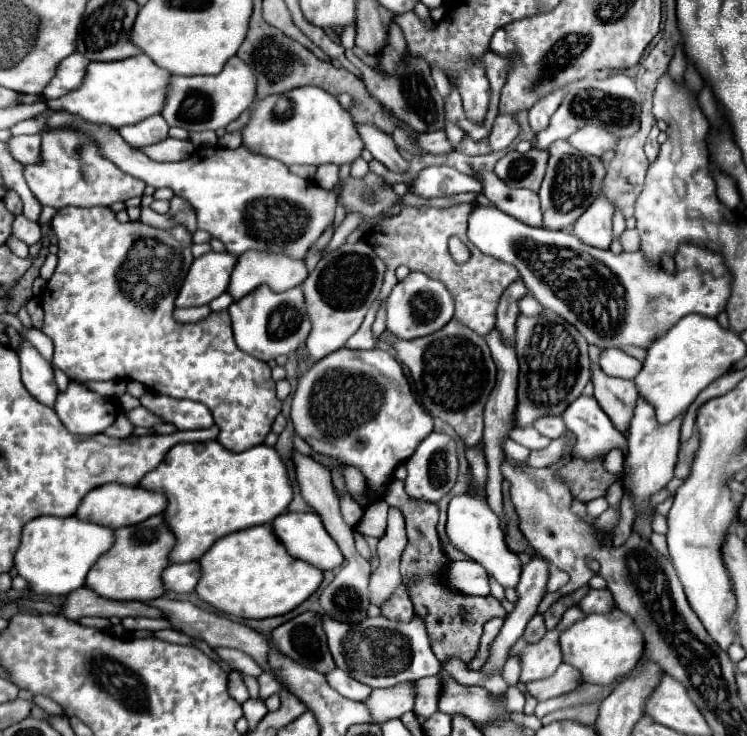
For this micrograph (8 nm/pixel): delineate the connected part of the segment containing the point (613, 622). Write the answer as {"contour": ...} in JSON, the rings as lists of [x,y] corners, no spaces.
{"contour":[[[619,608],[609,614],[591,614],[577,620],[561,632],[559,644],[563,650],[563,662],[575,666],[583,674],[585,682],[591,684],[609,684],[613,678],[629,674],[643,654],[641,630],[635,626],[633,618]]]}

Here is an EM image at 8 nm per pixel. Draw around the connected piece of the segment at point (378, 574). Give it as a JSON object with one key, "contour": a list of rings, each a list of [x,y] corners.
{"contour":[[[389,508],[389,520],[387,520],[387,532],[379,538],[377,544],[377,556],[379,556],[379,566],[369,578],[369,594],[373,604],[381,604],[385,598],[389,598],[401,582],[399,574],[399,558],[401,552],[407,544],[405,536],[405,522],[403,514],[399,510]]]}

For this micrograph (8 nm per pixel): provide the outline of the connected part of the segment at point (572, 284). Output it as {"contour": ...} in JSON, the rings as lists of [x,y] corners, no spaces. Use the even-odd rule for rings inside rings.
{"contour":[[[475,206],[473,214],[469,216],[469,240],[489,256],[495,256],[503,262],[513,264],[519,270],[519,276],[531,290],[531,294],[543,304],[543,308],[559,314],[567,322],[571,322],[589,344],[599,348],[619,348],[619,346],[639,346],[649,348],[657,338],[661,338],[669,326],[673,326],[679,318],[697,312],[703,316],[717,316],[725,310],[729,298],[729,272],[723,264],[723,258],[711,250],[699,248],[695,244],[681,244],[679,252],[675,254],[677,272],[667,274],[663,268],[647,266],[641,252],[621,252],[613,254],[611,250],[599,250],[593,246],[583,244],[573,234],[561,230],[547,230],[547,228],[533,228],[527,226],[513,216],[501,212],[495,206]]]}

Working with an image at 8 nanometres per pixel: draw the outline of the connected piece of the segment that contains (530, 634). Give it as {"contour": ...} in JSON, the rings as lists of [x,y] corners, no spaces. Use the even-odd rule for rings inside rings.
{"contour":[[[535,614],[531,620],[529,620],[529,624],[527,624],[527,628],[525,628],[525,632],[523,632],[523,640],[525,642],[539,642],[541,638],[543,638],[543,634],[545,634],[545,624],[543,624],[543,616],[541,614]]]}

